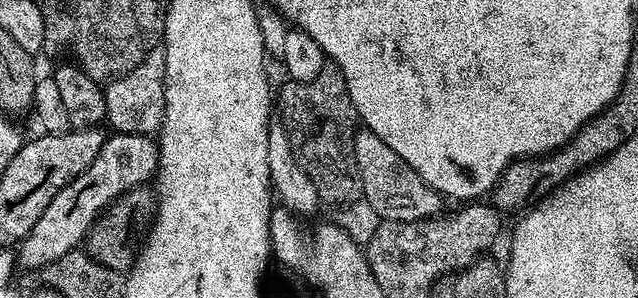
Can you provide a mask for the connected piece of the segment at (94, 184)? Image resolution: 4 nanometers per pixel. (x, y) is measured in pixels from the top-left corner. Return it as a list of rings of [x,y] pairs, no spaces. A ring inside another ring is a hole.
[[[111,133],[100,148],[96,160],[92,160],[92,164],[88,164],[80,176],[56,192],[52,204],[40,212],[40,220],[36,220],[30,235],[21,239],[17,247],[17,265],[26,270],[38,270],[41,266],[53,267],[69,250],[77,250],[85,243],[86,235],[115,198],[128,193],[135,186],[149,183],[149,178],[151,181],[157,172],[158,148],[153,137]]]

